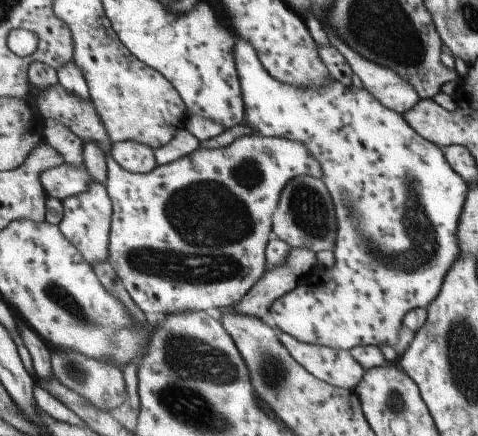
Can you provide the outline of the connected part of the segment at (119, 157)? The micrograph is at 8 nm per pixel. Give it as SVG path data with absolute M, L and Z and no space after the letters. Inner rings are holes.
M114 142L112 158L133 174L149 174L159 166L156 151L140 142Z

